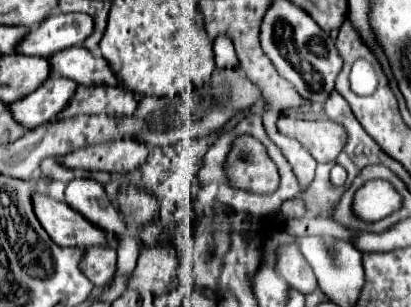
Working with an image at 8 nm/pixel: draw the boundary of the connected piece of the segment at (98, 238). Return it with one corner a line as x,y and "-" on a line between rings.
59,181
52,186
38,185
33,193
33,213
37,213
37,219
41,227
49,233
49,237
61,245
61,247
89,247
89,245
107,245
109,237
101,229
93,227
85,217
81,217
75,209
71,209
67,203
59,199
59,194
64,194
66,184

